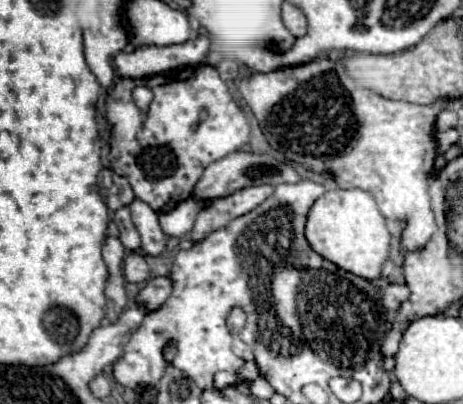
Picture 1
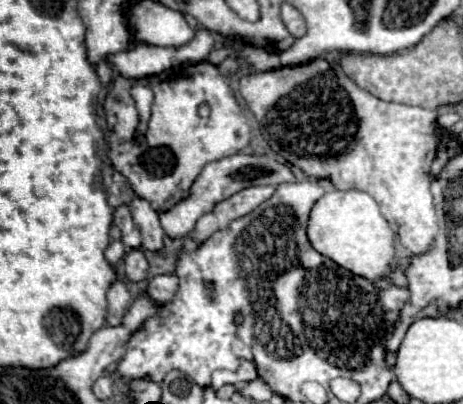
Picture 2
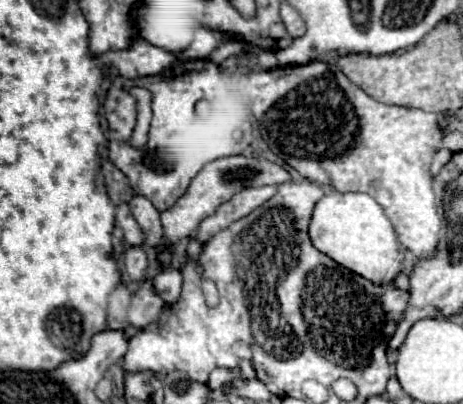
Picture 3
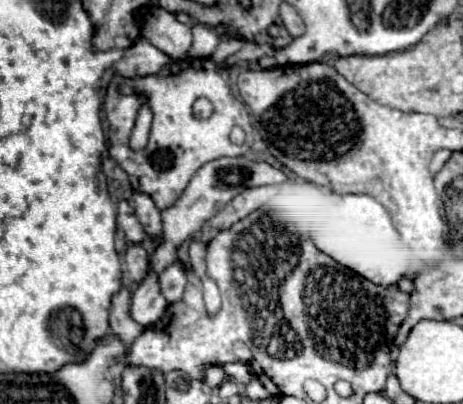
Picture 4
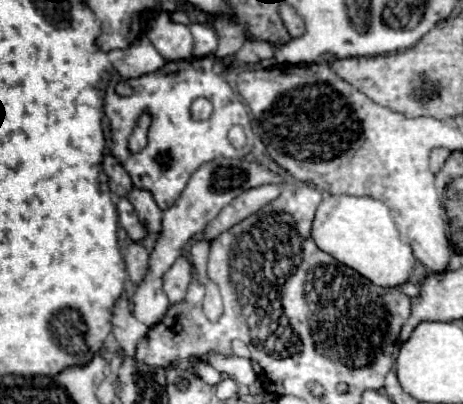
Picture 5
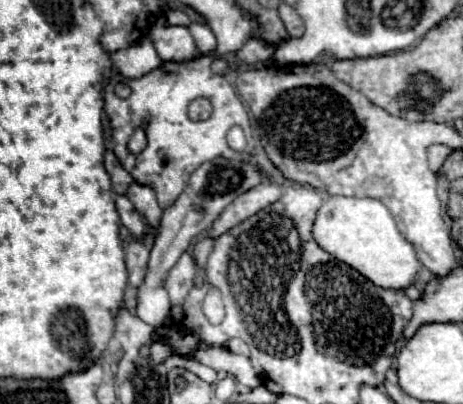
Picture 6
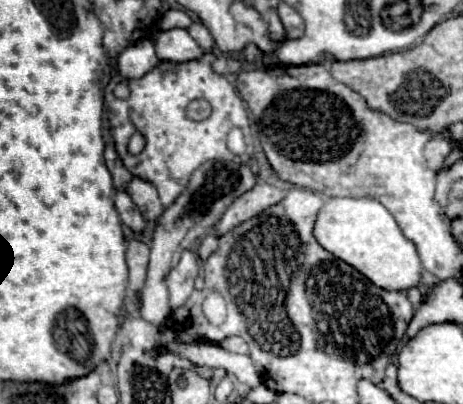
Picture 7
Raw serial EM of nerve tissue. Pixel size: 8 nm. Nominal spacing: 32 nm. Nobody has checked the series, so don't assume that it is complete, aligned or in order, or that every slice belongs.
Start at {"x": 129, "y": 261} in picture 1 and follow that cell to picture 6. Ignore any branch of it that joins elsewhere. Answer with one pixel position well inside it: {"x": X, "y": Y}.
{"x": 137, "y": 255}

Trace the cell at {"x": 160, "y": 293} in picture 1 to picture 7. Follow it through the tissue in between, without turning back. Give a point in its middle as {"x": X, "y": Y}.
{"x": 181, "y": 280}

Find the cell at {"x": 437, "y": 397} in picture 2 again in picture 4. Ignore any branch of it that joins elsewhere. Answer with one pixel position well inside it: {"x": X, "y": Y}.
{"x": 438, "y": 365}

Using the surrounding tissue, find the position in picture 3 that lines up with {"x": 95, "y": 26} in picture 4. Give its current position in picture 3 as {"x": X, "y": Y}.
{"x": 95, "y": 26}

